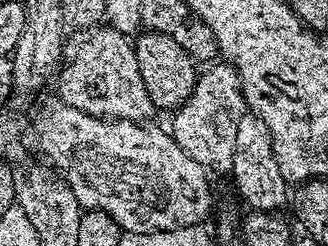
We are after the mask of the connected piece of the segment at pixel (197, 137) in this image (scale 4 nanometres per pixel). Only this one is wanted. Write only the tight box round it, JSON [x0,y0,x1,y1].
[172,61,245,172]

